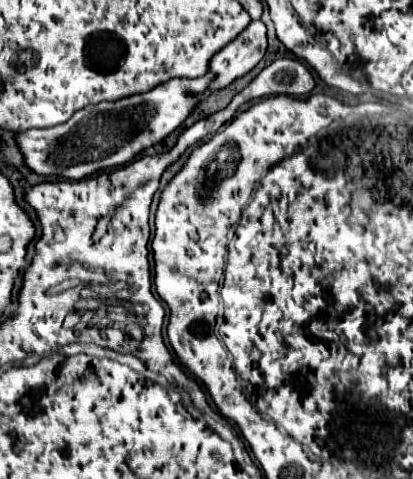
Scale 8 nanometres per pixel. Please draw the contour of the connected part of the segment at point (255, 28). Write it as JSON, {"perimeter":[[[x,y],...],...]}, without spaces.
{"perimeter":[[[262,20],[250,22],[226,48],[218,50],[210,62],[208,72],[214,74],[208,90],[198,94],[206,96],[230,86],[236,78],[248,74],[264,56],[266,52],[266,26]]]}

